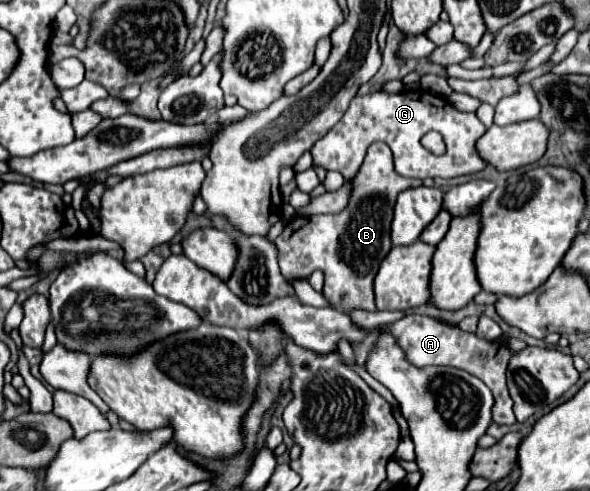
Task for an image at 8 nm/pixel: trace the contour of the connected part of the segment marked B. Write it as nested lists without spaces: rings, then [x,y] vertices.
[[[374,143],[368,153],[366,159],[358,171],[358,175],[352,179],[352,191],[350,191],[350,201],[348,207],[344,207],[340,213],[332,213],[332,215],[312,215],[312,217],[296,217],[292,219],[282,235],[276,239],[276,249],[278,249],[278,265],[282,275],[292,281],[292,279],[306,279],[312,271],[320,269],[324,273],[324,289],[322,295],[326,297],[326,301],[330,303],[332,309],[338,309],[338,313],[350,315],[354,309],[362,309],[362,311],[376,311],[374,305],[374,277],[380,269],[382,259],[388,255],[388,251],[392,249],[392,241],[390,241],[390,223],[392,223],[392,209],[396,203],[398,193],[410,189],[410,187],[418,187],[422,185],[420,179],[408,179],[402,177],[394,171],[394,163],[392,163],[392,151],[390,147],[386,147],[384,143]]]

